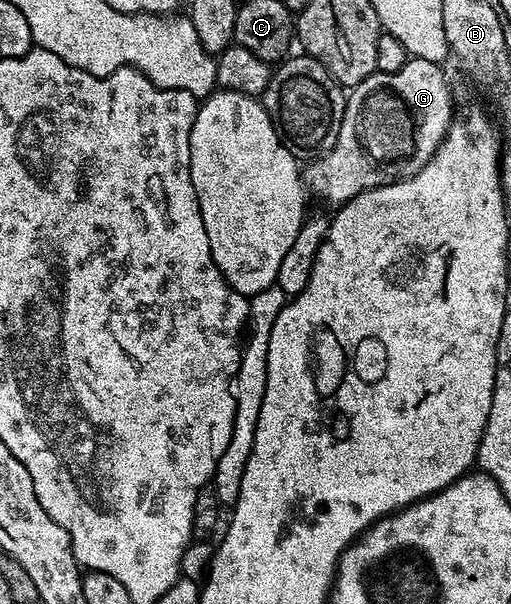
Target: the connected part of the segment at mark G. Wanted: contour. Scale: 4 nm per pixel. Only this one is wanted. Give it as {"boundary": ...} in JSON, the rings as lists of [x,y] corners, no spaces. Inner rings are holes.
{"boundary":[[[410,57],[397,74],[372,74],[352,87],[345,99],[343,124],[333,148],[307,166],[307,186],[329,202],[344,204],[365,190],[415,176],[447,136],[453,123],[453,90],[442,67]]]}

